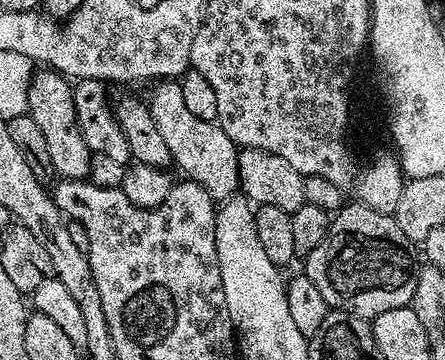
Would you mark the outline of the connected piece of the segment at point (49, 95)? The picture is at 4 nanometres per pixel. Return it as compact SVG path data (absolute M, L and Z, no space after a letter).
M40 68L32 75L32 86L28 89L28 114L38 124L43 139L46 140L46 152L50 152L50 164L55 173L60 173L61 179L88 178L88 169L92 151L80 135L74 112L73 83L64 75L56 73L51 68Z

